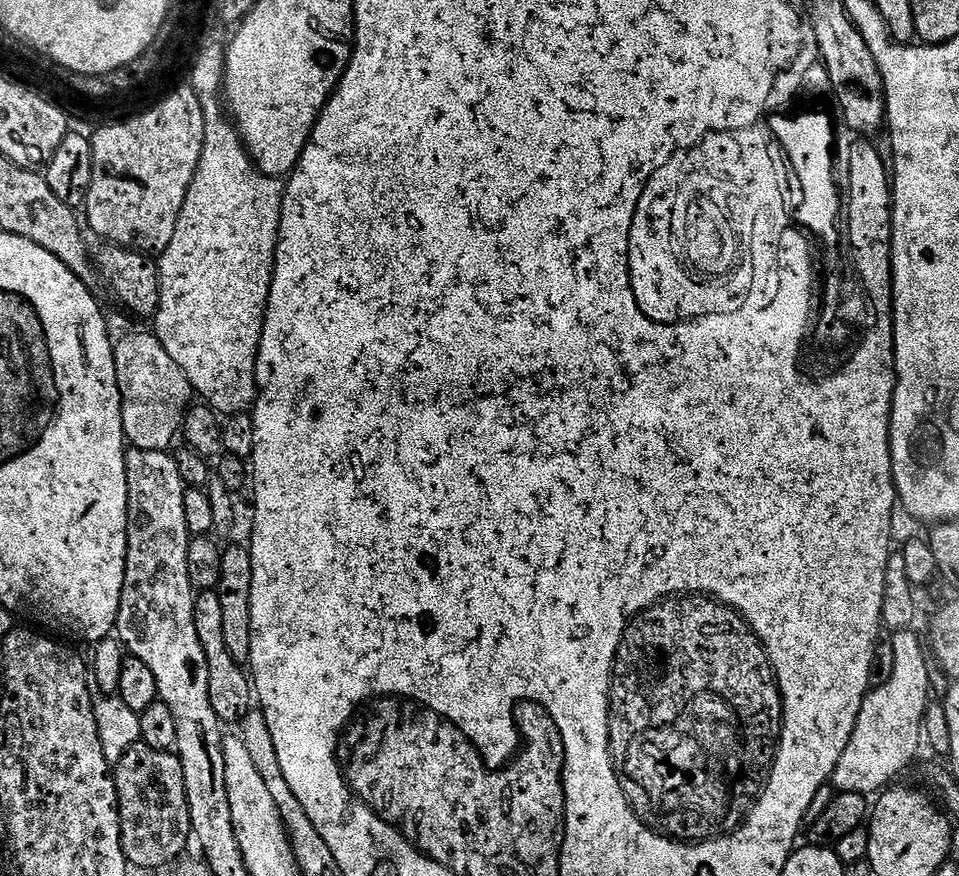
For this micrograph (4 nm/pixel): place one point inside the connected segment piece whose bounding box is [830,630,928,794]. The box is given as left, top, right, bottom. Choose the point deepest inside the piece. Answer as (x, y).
(888, 733)

